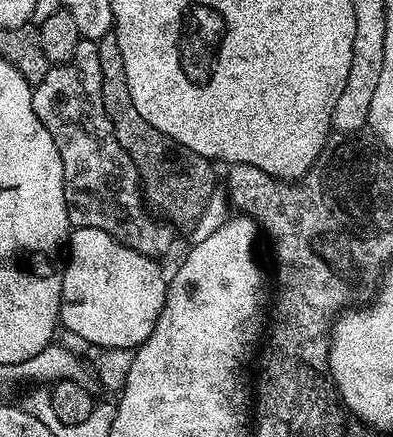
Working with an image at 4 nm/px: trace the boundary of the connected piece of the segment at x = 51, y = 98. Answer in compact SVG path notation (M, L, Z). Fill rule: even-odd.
M82 40L75 48L75 56L71 56L69 62L50 65L47 76L43 76L38 86L33 87L33 107L35 116L39 116L43 128L51 132L51 140L55 140L55 148L59 148L59 156L63 160L65 203L70 227L99 228L99 232L107 232L115 240L119 240L127 248L143 256L164 259L164 254L173 246L175 230L160 217L151 213L135 164L131 156L127 156L123 144L119 144L115 136L115 128L107 116L107 108L103 108L99 48L96 41Z

